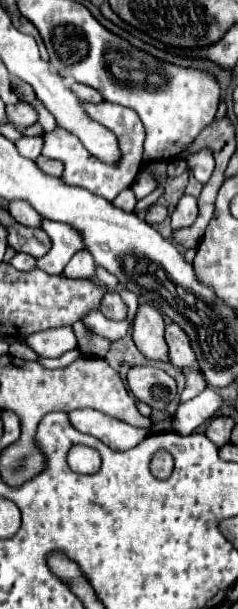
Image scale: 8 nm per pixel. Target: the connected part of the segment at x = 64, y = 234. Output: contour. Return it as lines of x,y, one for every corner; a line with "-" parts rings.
43,217
41,221
41,229
49,235
53,247
51,251
37,259
37,267
43,269
49,275
61,275
63,267
69,263
69,259
83,249
83,239
79,231
73,231
73,227
69,227
67,223
57,223
57,221
49,221

